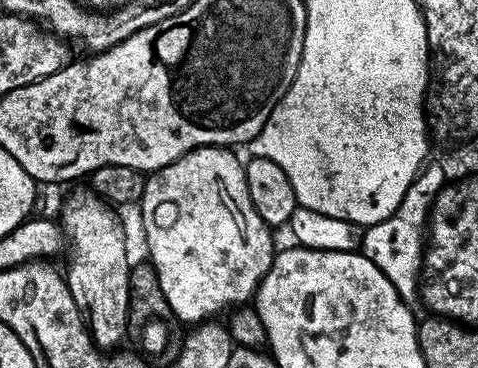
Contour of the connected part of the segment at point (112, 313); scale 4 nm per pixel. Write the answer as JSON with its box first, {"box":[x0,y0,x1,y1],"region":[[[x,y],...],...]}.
{"box":[62,190,130,350],"region":[[[86,190],[67,197],[62,211],[62,227],[70,252],[72,248],[72,261],[66,267],[68,289],[74,294],[74,302],[84,316],[96,347],[109,350],[122,343],[124,335],[130,332],[130,253],[120,217],[96,192]]]}

